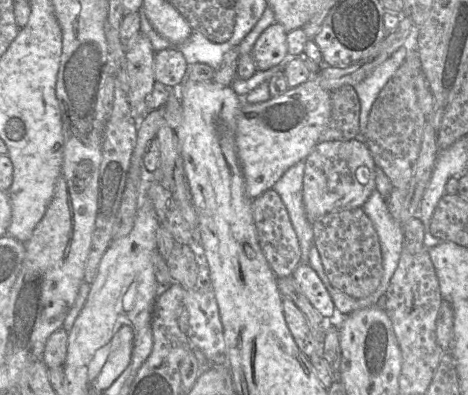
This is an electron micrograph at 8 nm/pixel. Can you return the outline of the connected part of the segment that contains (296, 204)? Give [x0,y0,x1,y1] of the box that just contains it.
[273,160,314,263]

